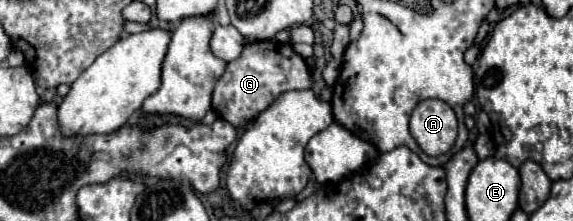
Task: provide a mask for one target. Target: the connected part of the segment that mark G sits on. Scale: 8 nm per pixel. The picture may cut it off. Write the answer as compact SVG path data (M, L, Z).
M259 40L247 44L243 54L229 62L223 76L217 80L213 90L213 110L219 118L227 120L235 128L245 128L251 120L255 120L277 94L287 90L305 90L311 88L311 72L305 60L293 50L287 42L277 40Z

